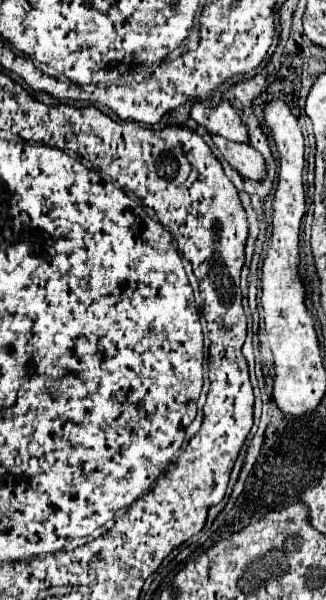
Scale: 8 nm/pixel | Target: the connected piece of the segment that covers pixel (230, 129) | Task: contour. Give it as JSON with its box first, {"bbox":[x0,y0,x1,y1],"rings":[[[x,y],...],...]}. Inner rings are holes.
{"bbox":[191,99,247,141],"rings":[[[221,99],[219,105],[211,107],[205,103],[193,103],[191,107],[191,117],[203,125],[209,133],[221,135],[231,141],[247,141],[247,127],[239,119],[237,111],[227,99]]]}

